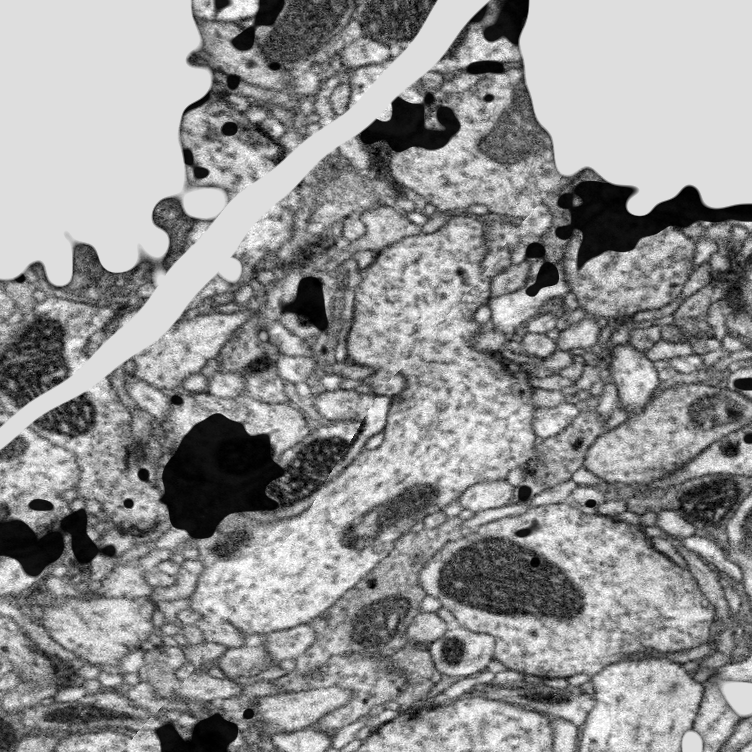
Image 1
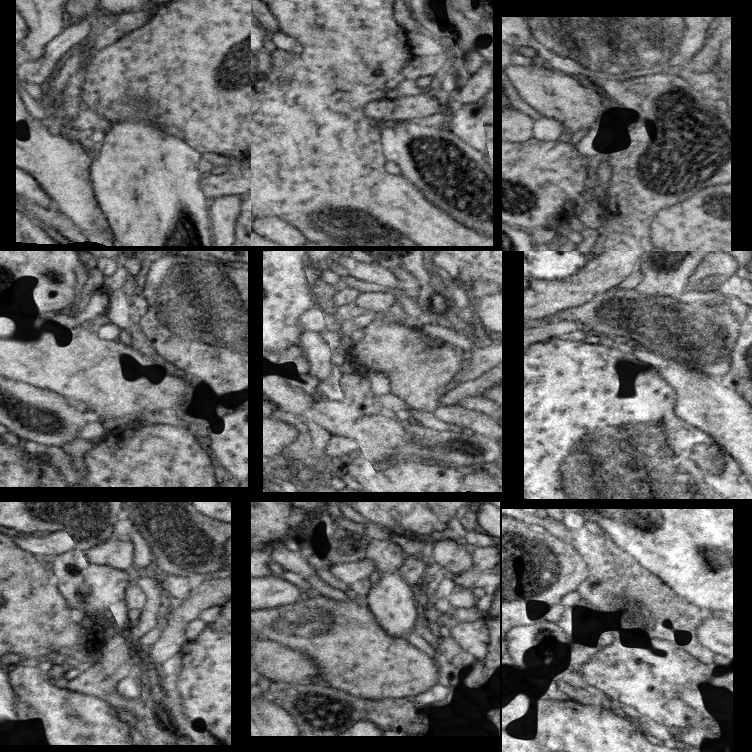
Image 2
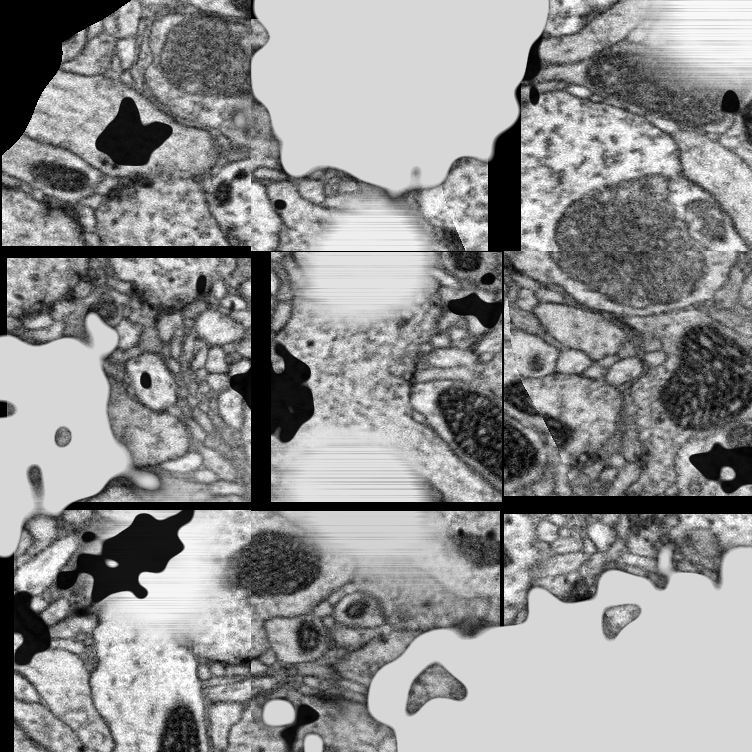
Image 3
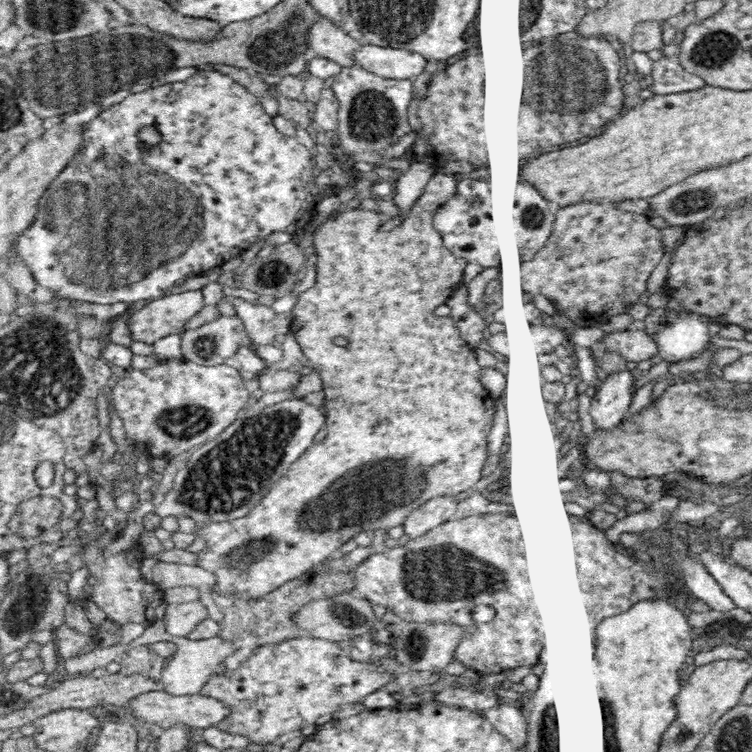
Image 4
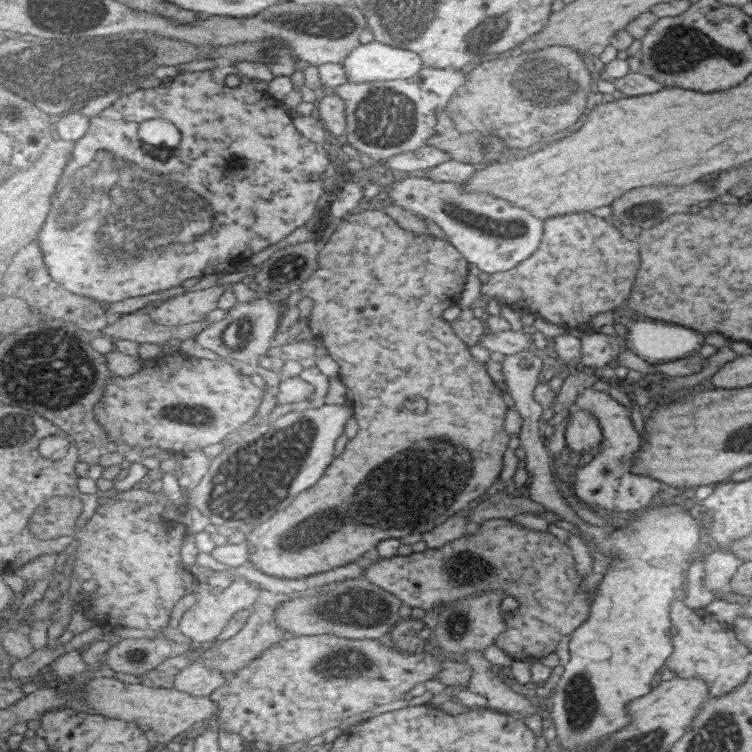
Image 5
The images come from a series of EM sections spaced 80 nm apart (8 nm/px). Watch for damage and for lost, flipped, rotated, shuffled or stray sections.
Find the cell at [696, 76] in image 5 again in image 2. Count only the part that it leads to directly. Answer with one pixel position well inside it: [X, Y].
[12, 270]

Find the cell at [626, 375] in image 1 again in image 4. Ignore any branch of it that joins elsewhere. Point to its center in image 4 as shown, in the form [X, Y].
[608, 408]

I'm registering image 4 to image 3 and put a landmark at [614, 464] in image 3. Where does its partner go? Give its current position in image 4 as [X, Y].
[124, 454]

